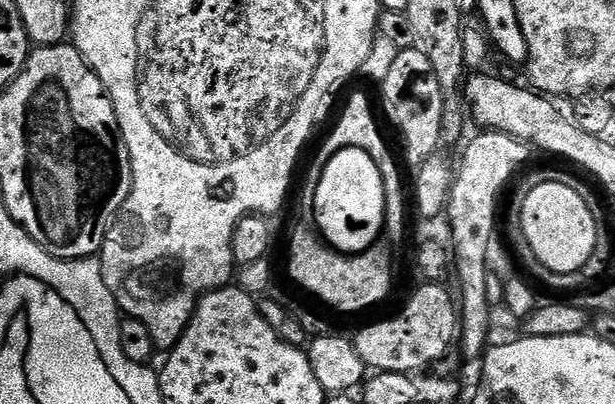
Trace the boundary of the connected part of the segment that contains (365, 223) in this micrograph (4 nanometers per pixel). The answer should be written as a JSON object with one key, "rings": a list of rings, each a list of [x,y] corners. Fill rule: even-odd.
{"rings":[[[346,149],[337,151],[325,167],[321,179],[314,182],[315,221],[324,241],[338,253],[363,255],[379,233],[384,232],[387,212],[385,211],[385,183],[377,163],[365,151]],[[319,224],[319,225],[318,225]]]}

